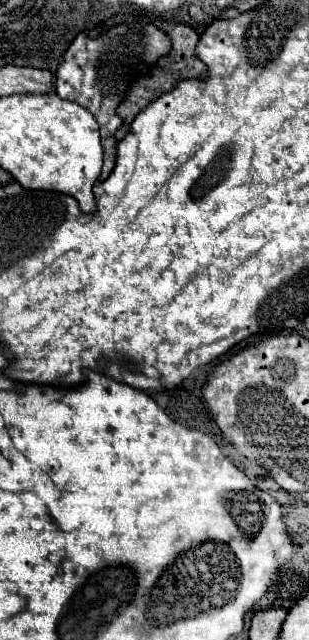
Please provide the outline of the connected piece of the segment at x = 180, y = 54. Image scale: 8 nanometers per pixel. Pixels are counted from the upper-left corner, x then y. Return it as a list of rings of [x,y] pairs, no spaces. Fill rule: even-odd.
[[[157,20],[157,24],[161,24],[161,28],[165,28],[165,32],[169,34],[171,42],[173,42],[173,50],[169,52],[169,56],[161,58],[159,64],[157,64],[157,70],[145,78],[139,78],[139,82],[133,82],[135,86],[135,92],[127,94],[127,98],[123,100],[123,104],[119,104],[119,116],[123,118],[123,126],[117,130],[117,140],[123,140],[125,134],[129,132],[129,126],[131,122],[135,120],[135,116],[151,102],[155,100],[157,96],[161,96],[163,92],[169,92],[171,88],[175,88],[181,80],[205,80],[205,76],[209,76],[209,68],[197,58],[195,54],[195,48],[197,48],[197,42],[199,42],[199,34],[191,28],[191,26],[185,26],[185,24],[179,24],[179,22],[163,22],[163,20]],[[139,90],[139,92],[137,92]]]

